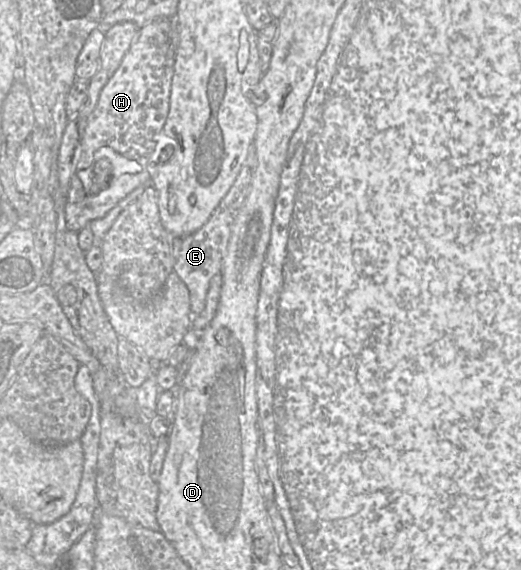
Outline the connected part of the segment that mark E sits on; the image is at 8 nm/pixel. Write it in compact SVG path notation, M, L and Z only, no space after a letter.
M252 144L236 180L225 197L220 201L209 220L192 234L173 237L172 253L174 271L179 275L189 290L192 317L197 316L204 309L210 281L213 276L220 273L233 221L249 192L255 170L255 163L256 152L254 144Z

